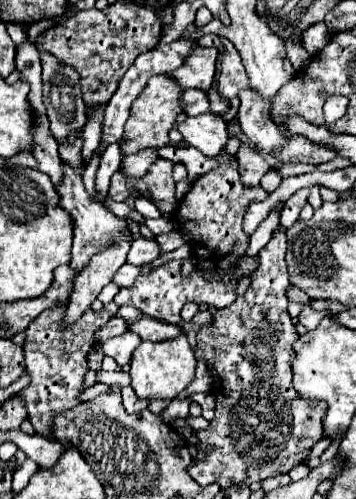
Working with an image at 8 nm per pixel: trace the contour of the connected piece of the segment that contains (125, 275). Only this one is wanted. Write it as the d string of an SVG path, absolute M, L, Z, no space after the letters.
M123 266L117 274L115 274L115 278L113 278L113 282L117 284L117 286L131 286L133 282L135 282L135 278L139 276L139 268L137 266Z

